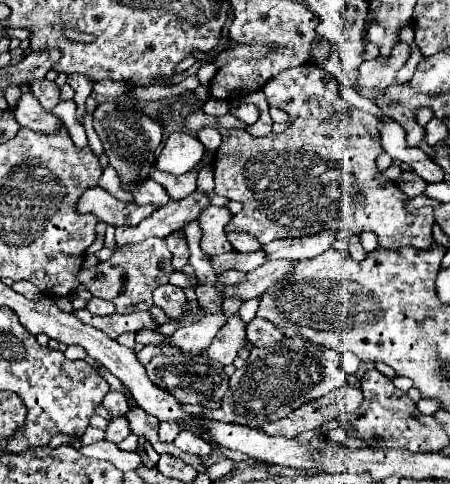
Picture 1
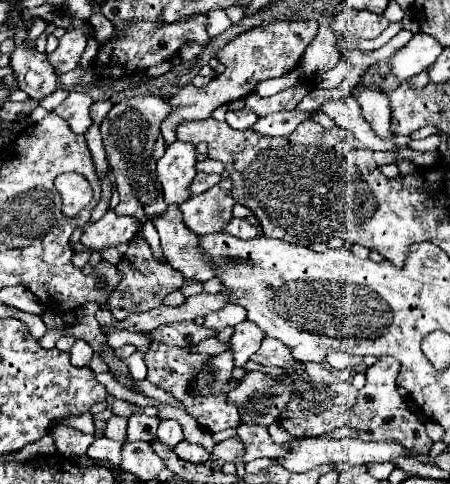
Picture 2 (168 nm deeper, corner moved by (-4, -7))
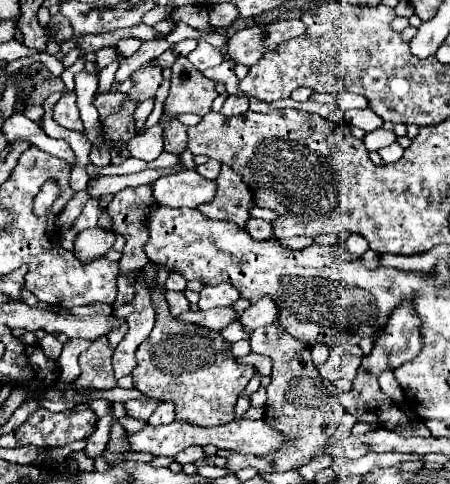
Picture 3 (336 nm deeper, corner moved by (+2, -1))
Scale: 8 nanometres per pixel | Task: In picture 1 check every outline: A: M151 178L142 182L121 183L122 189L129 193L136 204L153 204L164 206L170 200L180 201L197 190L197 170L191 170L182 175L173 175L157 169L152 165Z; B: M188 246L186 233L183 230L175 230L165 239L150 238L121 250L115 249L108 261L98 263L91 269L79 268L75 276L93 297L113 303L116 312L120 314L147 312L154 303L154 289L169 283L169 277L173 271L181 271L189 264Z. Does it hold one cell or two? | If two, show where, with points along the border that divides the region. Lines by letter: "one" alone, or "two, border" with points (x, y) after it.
A: two, border (150, 178), (153, 178), (171, 199)
B: two, border (165, 239), (170, 254), (170, 263), (175, 270)

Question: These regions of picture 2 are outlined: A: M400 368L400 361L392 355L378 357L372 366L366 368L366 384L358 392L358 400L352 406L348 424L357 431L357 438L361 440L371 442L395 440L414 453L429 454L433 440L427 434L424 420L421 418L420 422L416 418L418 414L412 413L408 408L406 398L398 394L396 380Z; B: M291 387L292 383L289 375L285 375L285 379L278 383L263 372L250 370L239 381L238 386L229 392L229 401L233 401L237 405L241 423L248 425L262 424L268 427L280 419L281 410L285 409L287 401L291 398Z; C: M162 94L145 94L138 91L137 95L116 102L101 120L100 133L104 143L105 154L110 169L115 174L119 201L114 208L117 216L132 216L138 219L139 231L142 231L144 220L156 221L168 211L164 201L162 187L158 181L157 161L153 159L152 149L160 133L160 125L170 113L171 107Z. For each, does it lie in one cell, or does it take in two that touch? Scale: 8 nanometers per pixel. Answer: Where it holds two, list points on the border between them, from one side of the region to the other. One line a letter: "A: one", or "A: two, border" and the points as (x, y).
A: one
B: one
C: one

